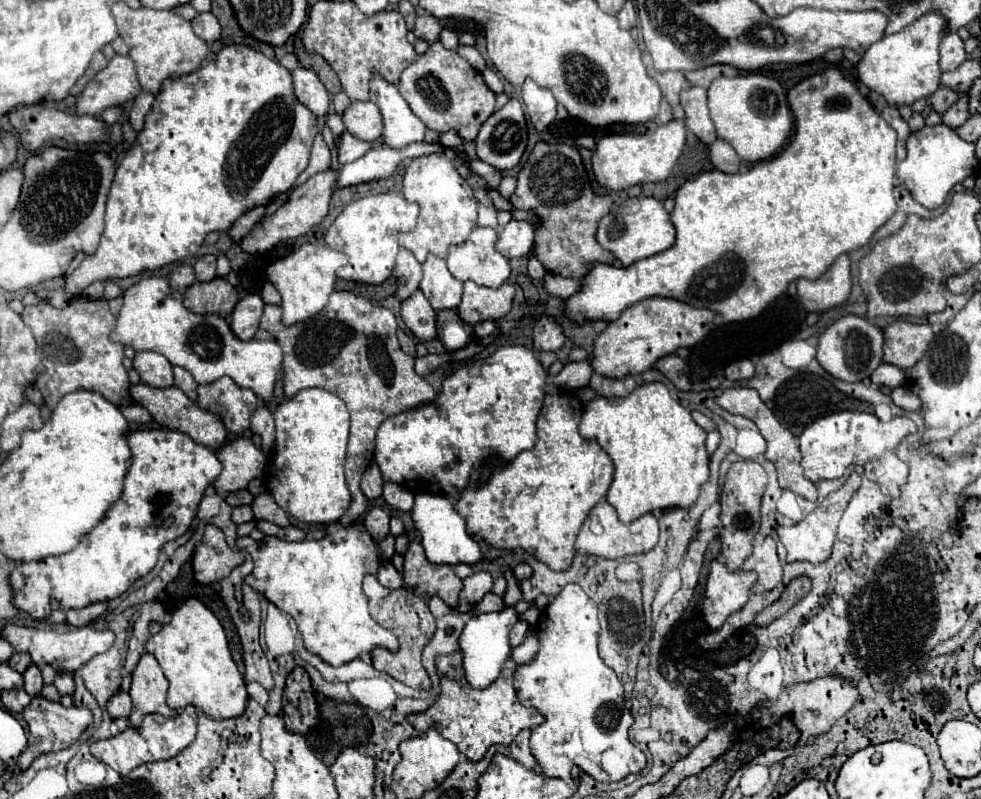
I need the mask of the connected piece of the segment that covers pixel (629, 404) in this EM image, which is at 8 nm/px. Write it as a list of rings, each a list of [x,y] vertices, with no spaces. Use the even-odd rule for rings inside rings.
[[[663,382],[641,384],[625,398],[603,398],[603,396],[593,398],[583,412],[579,434],[597,440],[615,464],[613,484],[607,492],[607,500],[609,504],[615,506],[619,520],[623,524],[629,524],[631,520],[653,510],[677,506],[687,508],[695,504],[701,484],[705,484],[709,478],[709,454],[705,450],[707,432],[693,422],[691,412],[687,408],[683,408],[677,400],[671,398]]]

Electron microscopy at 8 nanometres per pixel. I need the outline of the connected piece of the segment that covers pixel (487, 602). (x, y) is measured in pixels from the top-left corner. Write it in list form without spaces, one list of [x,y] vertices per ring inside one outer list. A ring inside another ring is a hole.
[[[489,592],[489,594],[485,594],[485,598],[481,600],[481,604],[475,608],[475,612],[497,612],[497,610],[501,610],[503,608],[503,600],[497,596],[497,594],[493,594],[493,592]]]

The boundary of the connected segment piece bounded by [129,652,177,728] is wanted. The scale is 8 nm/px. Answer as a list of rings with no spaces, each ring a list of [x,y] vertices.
[[[143,654],[137,668],[133,670],[133,684],[129,696],[133,700],[133,712],[129,716],[131,726],[141,726],[143,716],[147,714],[163,714],[167,718],[175,718],[177,712],[165,704],[167,696],[167,678],[159,666],[159,662],[151,654]]]

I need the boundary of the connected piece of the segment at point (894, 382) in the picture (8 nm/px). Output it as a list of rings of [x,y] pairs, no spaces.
[[[881,364],[873,374],[871,382],[877,386],[887,386],[887,388],[897,388],[905,384],[905,372],[893,364]]]

